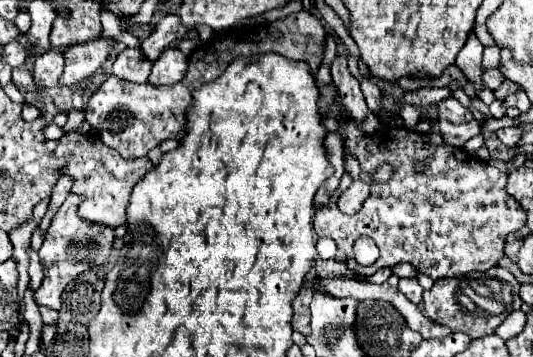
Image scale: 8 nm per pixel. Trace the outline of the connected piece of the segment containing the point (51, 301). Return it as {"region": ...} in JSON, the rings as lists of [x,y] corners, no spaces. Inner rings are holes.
{"region":[[[70,194],[66,198],[66,202],[60,206],[60,210],[56,212],[56,216],[52,218],[52,224],[50,224],[50,228],[46,232],[46,238],[42,242],[42,248],[38,252],[46,278],[34,294],[36,304],[60,310],[60,296],[62,296],[66,286],[78,274],[82,274],[82,272],[86,272],[94,266],[104,264],[106,258],[110,256],[112,242],[114,242],[114,228],[100,226],[100,224],[94,224],[94,222],[84,222],[78,216],[80,202],[82,202],[82,198],[78,194]]]}

